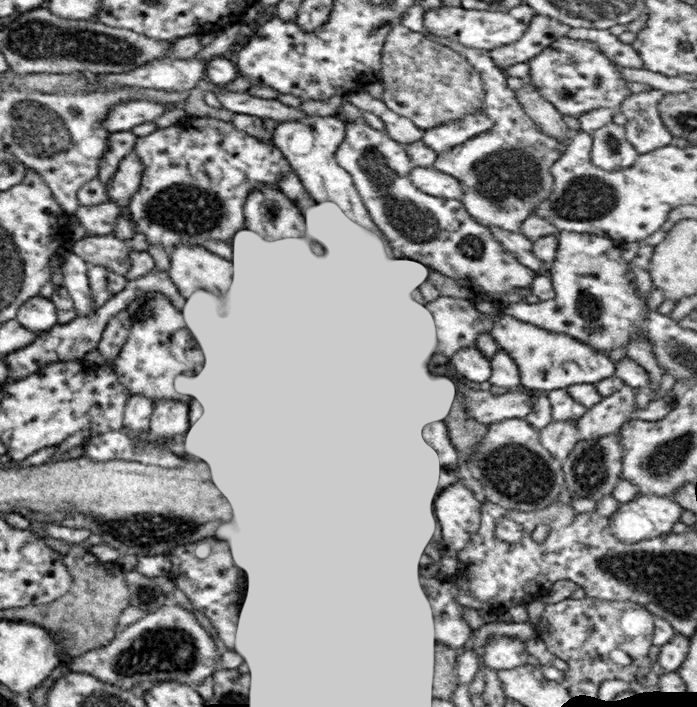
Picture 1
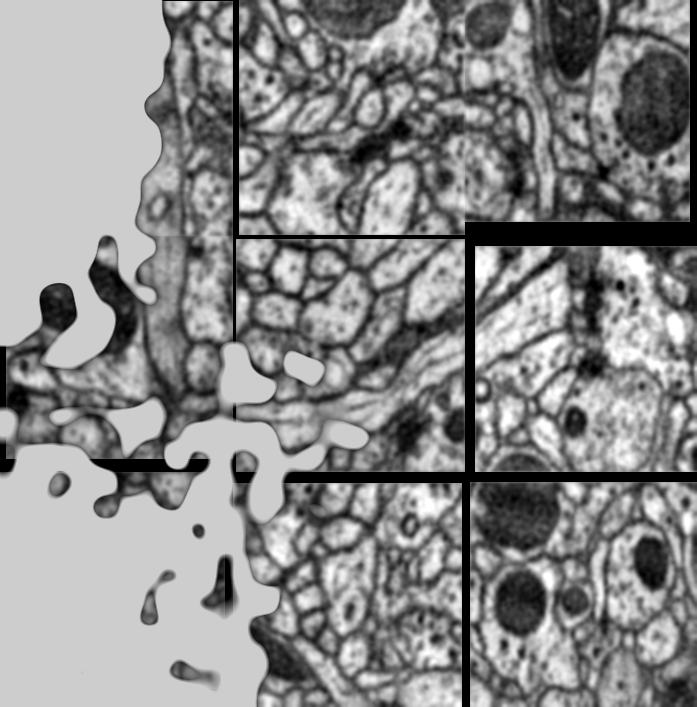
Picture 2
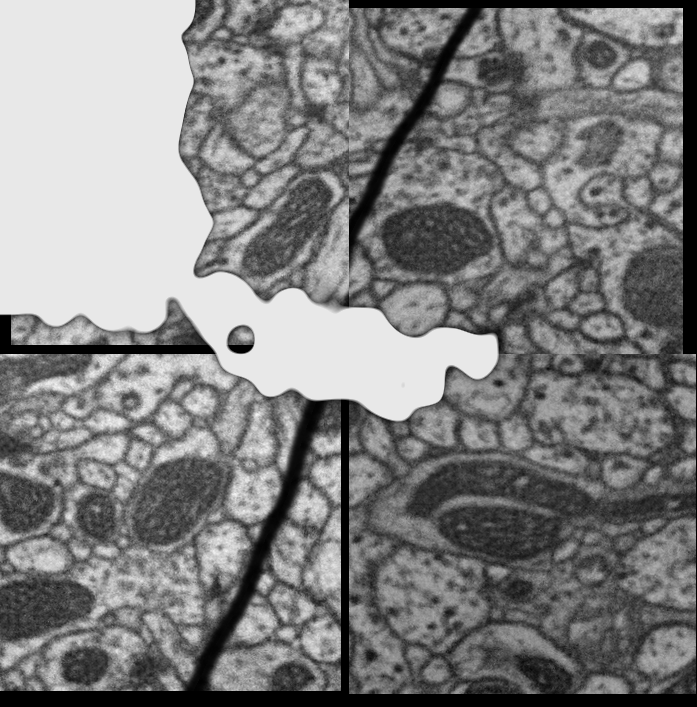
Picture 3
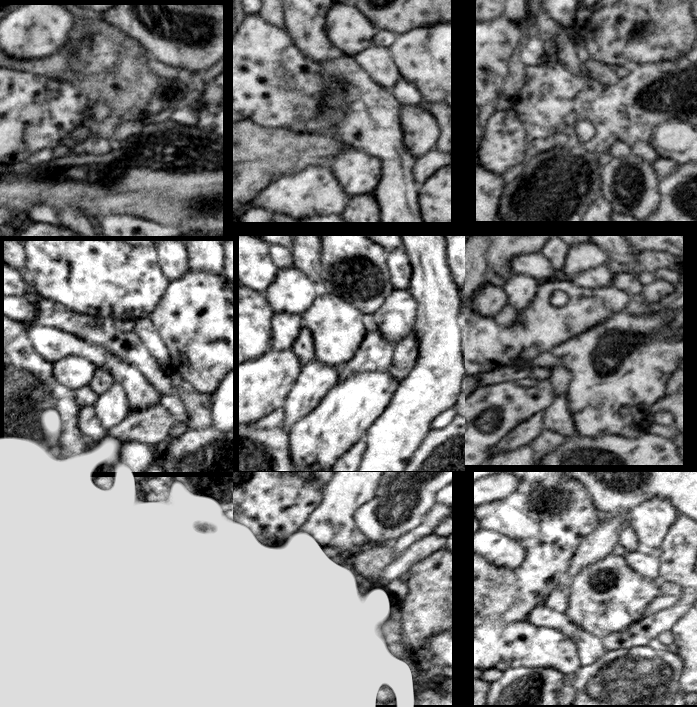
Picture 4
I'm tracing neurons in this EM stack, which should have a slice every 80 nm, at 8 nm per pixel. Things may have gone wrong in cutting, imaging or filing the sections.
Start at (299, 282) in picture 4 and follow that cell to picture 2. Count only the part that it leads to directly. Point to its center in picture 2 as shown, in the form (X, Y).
(287, 272)

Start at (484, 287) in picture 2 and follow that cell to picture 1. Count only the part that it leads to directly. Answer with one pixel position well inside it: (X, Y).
(279, 233)

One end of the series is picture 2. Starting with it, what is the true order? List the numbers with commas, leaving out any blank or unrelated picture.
2, 1, 4, 3

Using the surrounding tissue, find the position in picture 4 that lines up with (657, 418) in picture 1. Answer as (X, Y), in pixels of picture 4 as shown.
(677, 253)

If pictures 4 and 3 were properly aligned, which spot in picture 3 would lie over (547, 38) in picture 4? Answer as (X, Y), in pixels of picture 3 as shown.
(188, 655)

